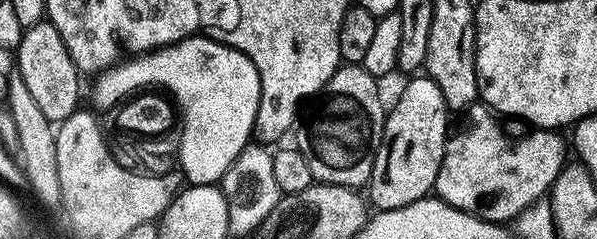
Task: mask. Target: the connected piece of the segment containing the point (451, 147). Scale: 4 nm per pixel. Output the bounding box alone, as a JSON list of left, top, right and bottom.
[435,104,568,223]

